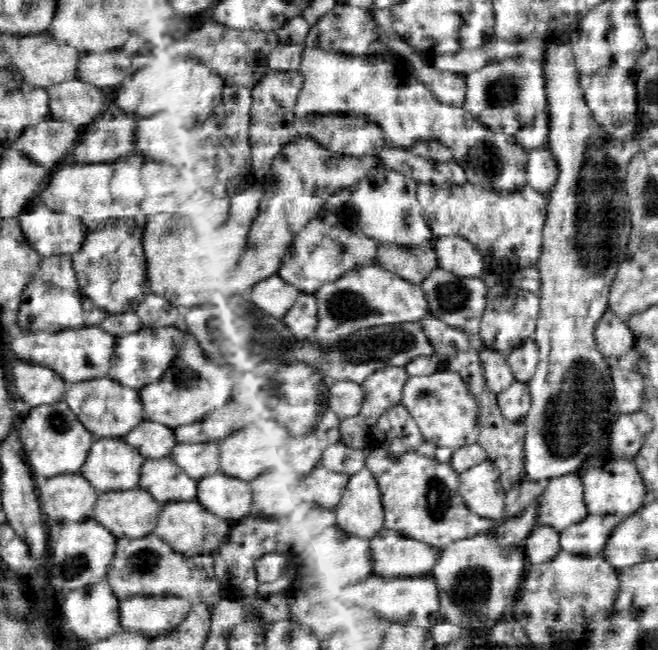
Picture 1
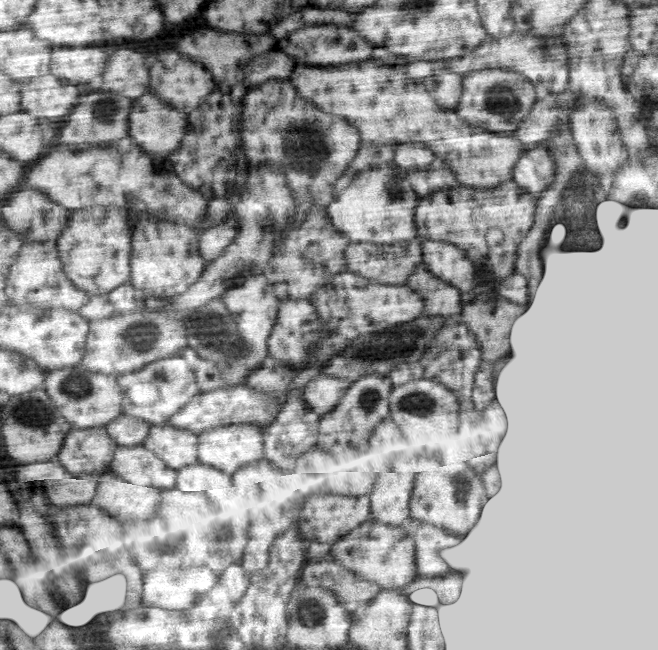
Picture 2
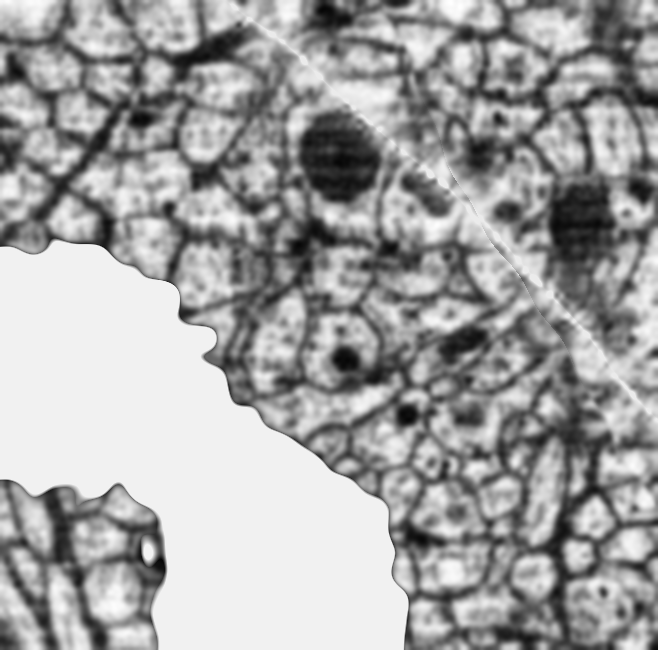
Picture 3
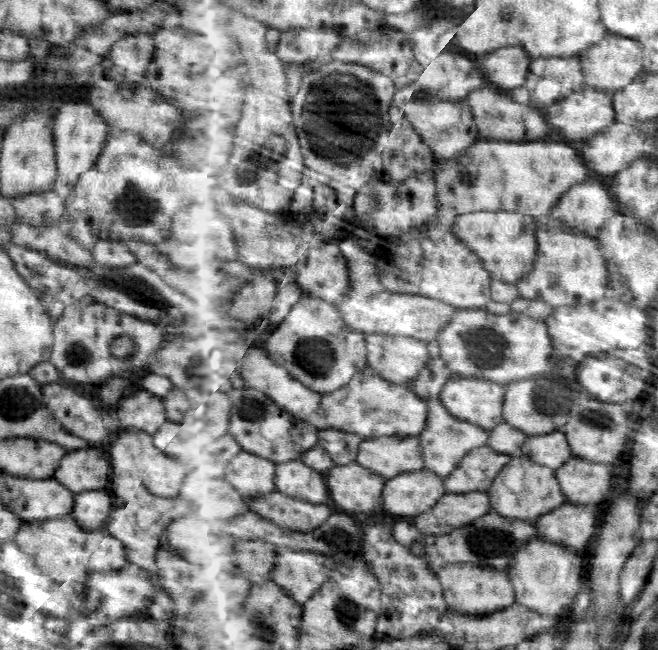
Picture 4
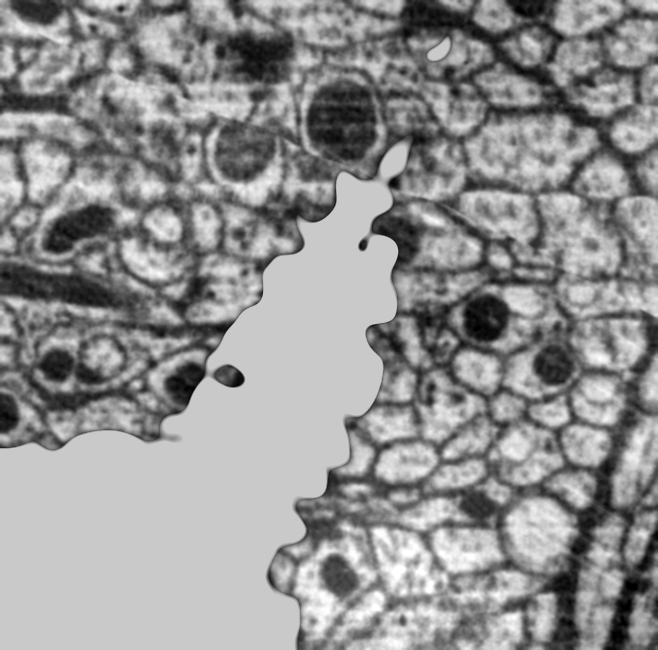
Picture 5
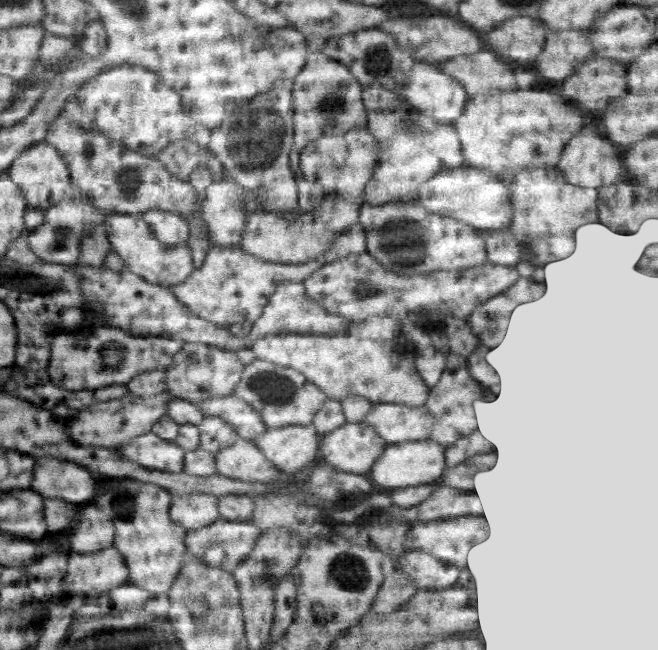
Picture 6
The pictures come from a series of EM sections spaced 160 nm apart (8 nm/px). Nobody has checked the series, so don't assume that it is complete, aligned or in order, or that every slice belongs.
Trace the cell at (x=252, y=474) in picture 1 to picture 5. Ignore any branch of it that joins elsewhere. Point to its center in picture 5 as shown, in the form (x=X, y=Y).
(x=382, y=424)

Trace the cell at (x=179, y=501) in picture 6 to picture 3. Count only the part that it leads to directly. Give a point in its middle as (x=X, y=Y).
(x=444, y=569)

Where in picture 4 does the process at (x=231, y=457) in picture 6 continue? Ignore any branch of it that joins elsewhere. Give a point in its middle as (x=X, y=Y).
(x=296, y=516)

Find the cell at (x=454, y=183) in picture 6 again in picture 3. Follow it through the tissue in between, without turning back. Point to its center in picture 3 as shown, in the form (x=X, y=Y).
(x=143, y=250)

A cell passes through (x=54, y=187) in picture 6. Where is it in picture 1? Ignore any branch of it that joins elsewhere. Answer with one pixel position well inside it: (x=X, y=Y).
(x=543, y=167)

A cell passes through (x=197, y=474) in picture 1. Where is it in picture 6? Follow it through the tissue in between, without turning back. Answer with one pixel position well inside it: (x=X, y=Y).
(x=458, y=404)

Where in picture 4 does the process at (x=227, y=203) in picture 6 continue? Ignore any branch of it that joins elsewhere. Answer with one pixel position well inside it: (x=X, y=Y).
(x=218, y=242)

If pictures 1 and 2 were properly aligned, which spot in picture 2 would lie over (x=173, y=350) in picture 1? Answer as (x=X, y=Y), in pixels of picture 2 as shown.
(x=149, y=346)

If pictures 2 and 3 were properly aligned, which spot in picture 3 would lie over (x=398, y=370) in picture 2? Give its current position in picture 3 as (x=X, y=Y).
(x=433, y=388)

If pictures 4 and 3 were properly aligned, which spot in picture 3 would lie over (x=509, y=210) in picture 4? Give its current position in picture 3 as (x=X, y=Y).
(x=152, y=210)

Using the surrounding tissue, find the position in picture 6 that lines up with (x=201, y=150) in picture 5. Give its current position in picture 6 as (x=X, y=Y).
(x=212, y=155)

